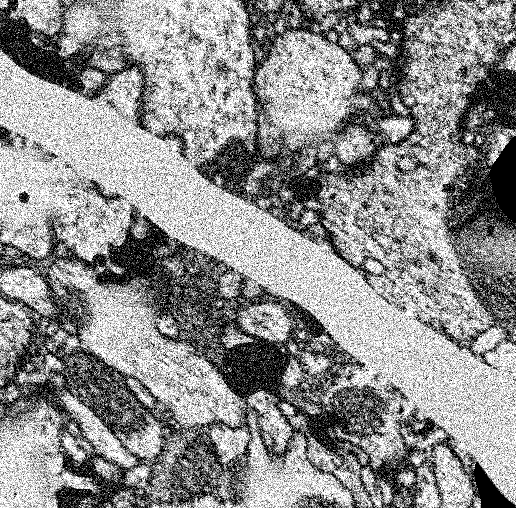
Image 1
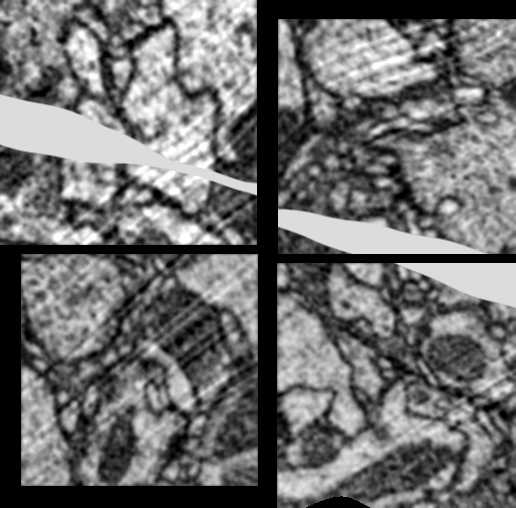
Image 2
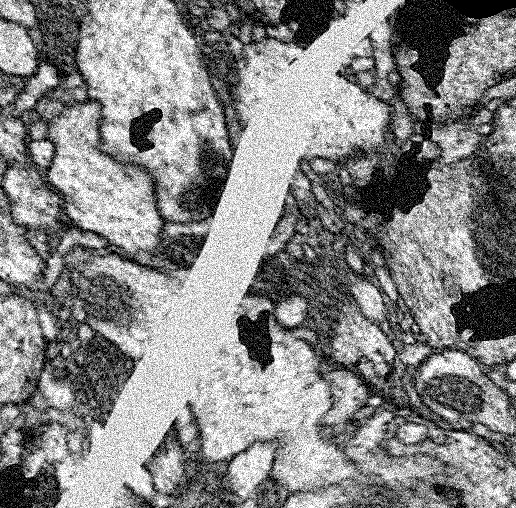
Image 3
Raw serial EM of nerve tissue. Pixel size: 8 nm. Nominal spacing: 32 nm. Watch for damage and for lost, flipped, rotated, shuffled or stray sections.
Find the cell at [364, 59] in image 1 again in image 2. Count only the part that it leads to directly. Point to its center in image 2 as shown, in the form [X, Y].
[415, 31]

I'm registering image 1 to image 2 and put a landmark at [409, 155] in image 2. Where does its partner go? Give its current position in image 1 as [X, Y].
[334, 204]

